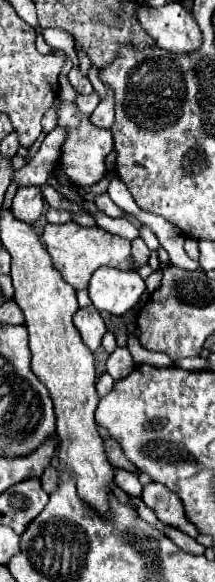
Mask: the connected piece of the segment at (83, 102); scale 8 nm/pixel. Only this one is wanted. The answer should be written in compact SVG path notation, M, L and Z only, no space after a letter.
M93 92L93 94L89 94L89 96L77 96L75 102L77 102L79 112L91 114L91 112L97 108L97 104L99 104L99 96Z

